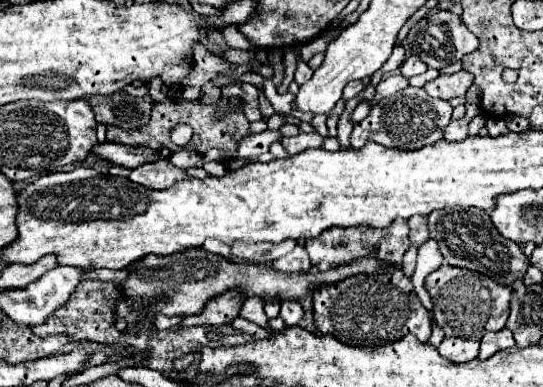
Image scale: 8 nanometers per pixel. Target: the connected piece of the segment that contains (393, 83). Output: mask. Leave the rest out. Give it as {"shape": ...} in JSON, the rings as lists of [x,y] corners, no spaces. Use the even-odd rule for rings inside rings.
{"shape":[[[393,75],[393,77],[387,77],[387,79],[381,79],[381,83],[377,85],[377,95],[373,101],[369,101],[371,105],[379,103],[379,99],[383,97],[389,97],[389,95],[395,95],[397,91],[409,87],[409,79],[403,77],[403,75]]]}

